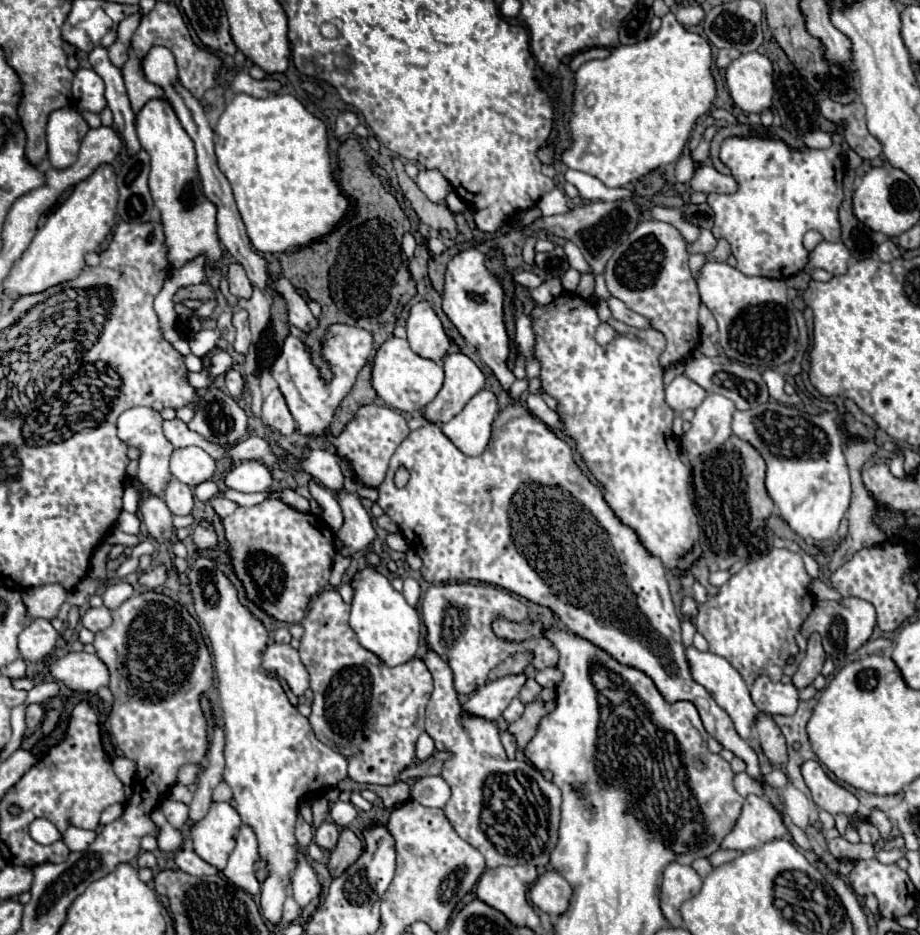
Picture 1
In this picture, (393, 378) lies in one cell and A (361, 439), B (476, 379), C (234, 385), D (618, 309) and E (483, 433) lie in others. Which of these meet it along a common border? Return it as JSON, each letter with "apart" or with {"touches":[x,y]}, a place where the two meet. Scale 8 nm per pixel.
{"A":{"touches":[394,409]},"B":{"touches":[438,390]},"C":"apart","D":"apart","E":"apart"}

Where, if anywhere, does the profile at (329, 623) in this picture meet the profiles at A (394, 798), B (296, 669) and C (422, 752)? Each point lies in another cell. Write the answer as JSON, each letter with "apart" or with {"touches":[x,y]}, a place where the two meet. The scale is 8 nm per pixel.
{"A":{"touches":[387,785]},"B":{"touches":[305,668]},"C":{"touches":[415,746]}}

